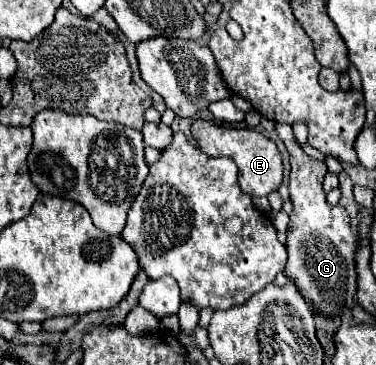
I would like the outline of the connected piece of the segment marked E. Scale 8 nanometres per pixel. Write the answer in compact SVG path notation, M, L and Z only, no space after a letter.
M197 119L191 125L191 135L199 143L199 149L205 151L211 157L229 157L239 167L239 187L243 193L251 197L265 197L271 191L275 191L281 185L283 179L283 163L281 155L277 151L277 145L267 139L265 135L253 131L253 129L235 129L235 127L223 127L215 125L213 121Z

